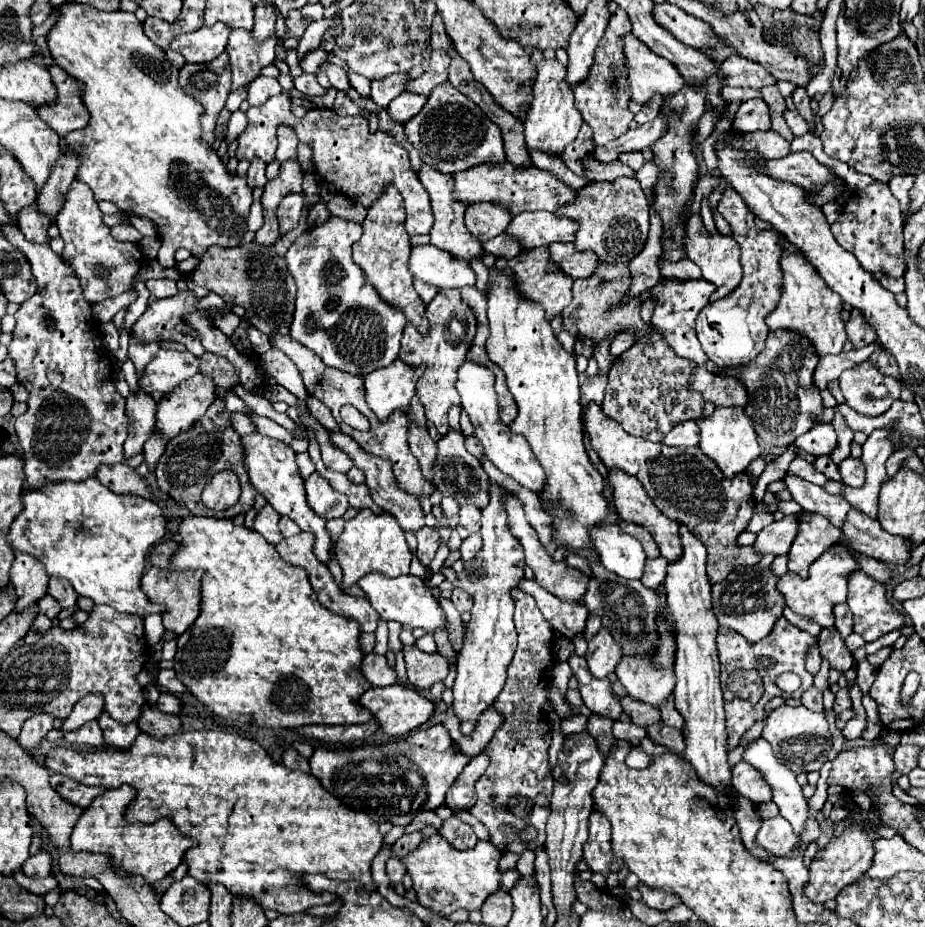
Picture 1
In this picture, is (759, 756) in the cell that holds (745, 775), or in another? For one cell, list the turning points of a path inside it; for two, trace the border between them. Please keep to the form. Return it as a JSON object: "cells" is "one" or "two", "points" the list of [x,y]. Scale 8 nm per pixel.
{"cells":"two","points":[[742,761],[747,762],[762,774],[764,780],[771,788],[771,800]]}

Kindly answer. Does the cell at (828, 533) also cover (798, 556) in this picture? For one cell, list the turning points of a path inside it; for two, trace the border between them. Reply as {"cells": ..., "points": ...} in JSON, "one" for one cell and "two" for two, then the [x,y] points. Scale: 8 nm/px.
{"cells":"one","points":[[809,551]]}

